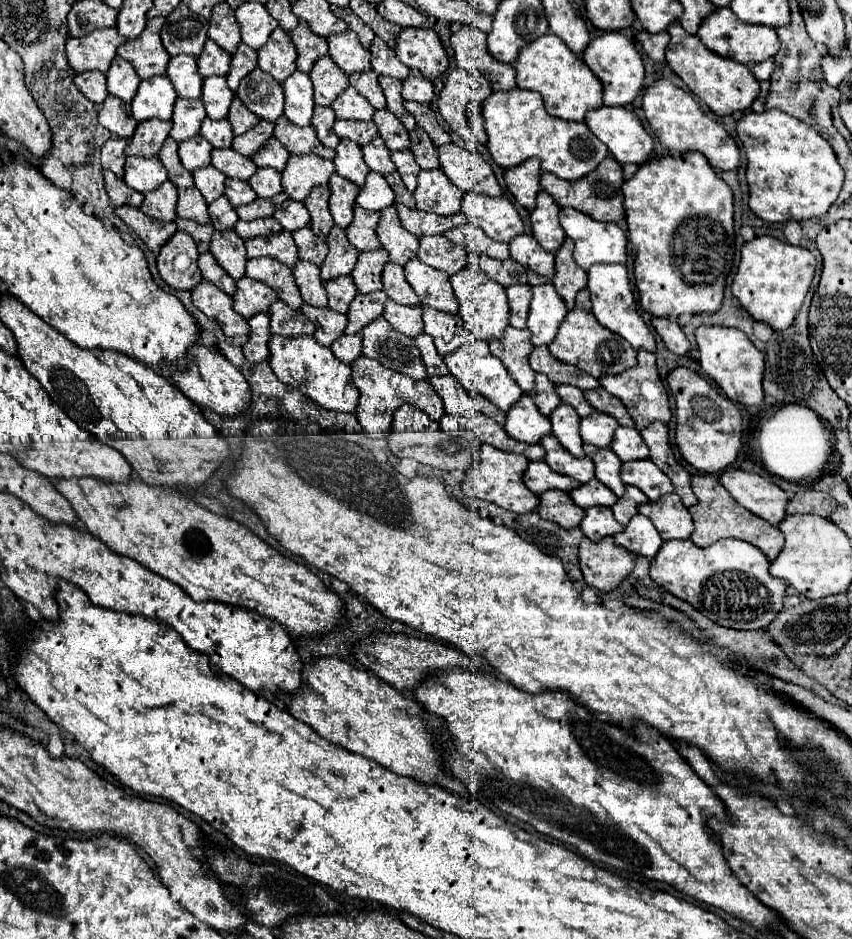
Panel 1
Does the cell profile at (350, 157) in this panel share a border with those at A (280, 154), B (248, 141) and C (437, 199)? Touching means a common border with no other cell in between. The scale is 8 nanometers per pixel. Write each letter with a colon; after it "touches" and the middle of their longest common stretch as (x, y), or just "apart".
A: apart
B: apart
C: apart

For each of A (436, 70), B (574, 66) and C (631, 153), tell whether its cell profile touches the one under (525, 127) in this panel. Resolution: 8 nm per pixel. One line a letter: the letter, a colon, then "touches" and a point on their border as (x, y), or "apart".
A: apart
B: touches (544, 106)
C: touches (597, 137)

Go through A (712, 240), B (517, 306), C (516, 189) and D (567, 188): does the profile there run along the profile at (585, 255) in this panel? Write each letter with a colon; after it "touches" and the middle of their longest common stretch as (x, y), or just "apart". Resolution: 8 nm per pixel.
A: touches (626, 233)
B: apart
C: apart
D: touches (590, 215)

